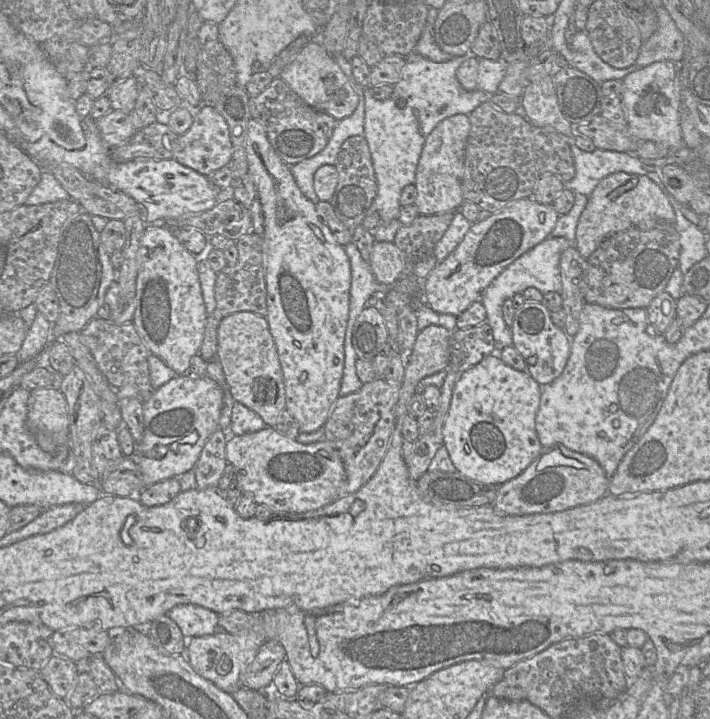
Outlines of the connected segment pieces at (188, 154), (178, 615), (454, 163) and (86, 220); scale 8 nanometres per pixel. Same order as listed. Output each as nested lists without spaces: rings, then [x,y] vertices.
[[[201,105],[198,107],[192,126],[178,138],[173,158],[180,164],[209,178],[217,170],[230,165],[233,158],[233,145],[224,117],[212,106]]]
[[[179,604],[166,613],[180,628],[184,637],[212,635],[219,630],[219,615],[194,604]]]
[[[456,114],[441,121],[428,135],[418,161],[414,183],[414,205],[420,215],[455,212],[463,205],[464,155],[469,133],[469,115]]]
[[[81,211],[67,220],[50,277],[60,306],[59,318],[51,327],[50,343],[67,333],[81,332],[88,322],[97,317],[104,296],[116,276],[117,270],[101,242],[100,233],[92,223],[91,215]]]

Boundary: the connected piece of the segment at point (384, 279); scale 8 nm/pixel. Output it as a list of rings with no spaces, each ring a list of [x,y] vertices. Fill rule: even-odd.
[[[375,241],[369,264],[376,280],[386,286],[406,276],[406,262],[393,242]]]

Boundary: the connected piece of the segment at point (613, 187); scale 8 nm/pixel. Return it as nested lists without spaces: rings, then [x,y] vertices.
[[[616,172],[602,179],[582,211],[576,228],[575,247],[584,259],[609,236],[635,227],[650,230],[658,223],[675,223],[675,212],[660,187],[649,177]]]

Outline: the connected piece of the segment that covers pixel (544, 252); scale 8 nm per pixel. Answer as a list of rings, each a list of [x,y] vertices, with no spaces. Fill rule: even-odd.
[[[548,237],[510,263],[483,292],[480,301],[487,312],[486,322],[489,323],[493,331],[495,352],[513,344],[511,328],[506,325],[503,319],[504,301],[530,287],[537,288],[543,294],[561,293],[560,256],[571,245],[573,244],[563,237]]]

